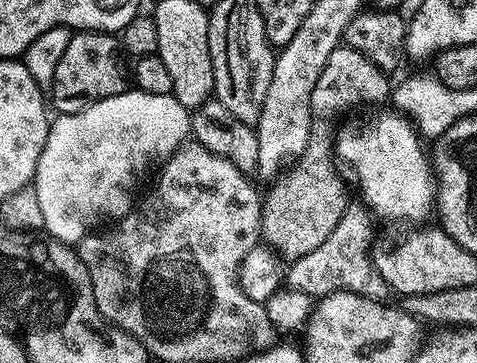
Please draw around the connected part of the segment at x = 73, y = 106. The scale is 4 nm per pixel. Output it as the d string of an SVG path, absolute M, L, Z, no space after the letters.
M77 31L70 34L67 49L55 70L51 90L52 110L57 115L79 113L95 105L95 101L103 101L130 90L131 75L127 63L125 67L121 57L123 58L122 45L116 34L104 31Z

